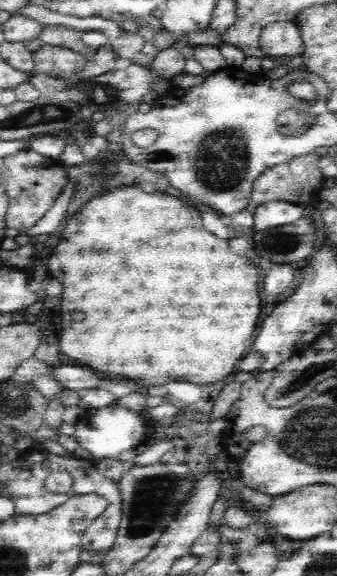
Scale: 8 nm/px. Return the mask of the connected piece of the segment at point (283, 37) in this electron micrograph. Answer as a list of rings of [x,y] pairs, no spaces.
[[[295,21],[269,23],[259,37],[259,47],[267,57],[281,58],[302,55],[304,42]]]

